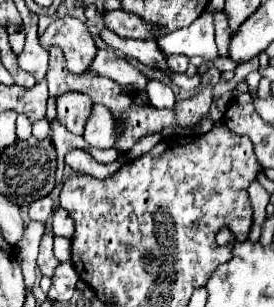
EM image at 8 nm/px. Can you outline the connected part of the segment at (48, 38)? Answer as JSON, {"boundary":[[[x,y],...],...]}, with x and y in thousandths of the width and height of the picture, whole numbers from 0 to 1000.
{"boundary":[[[274,52],[208,59],[157,111],[150,143],[179,163],[179,143],[230,156],[245,221],[270,241],[318,228],[318,208],[347,182],[347,137],[318,98],[318,85]]]}

